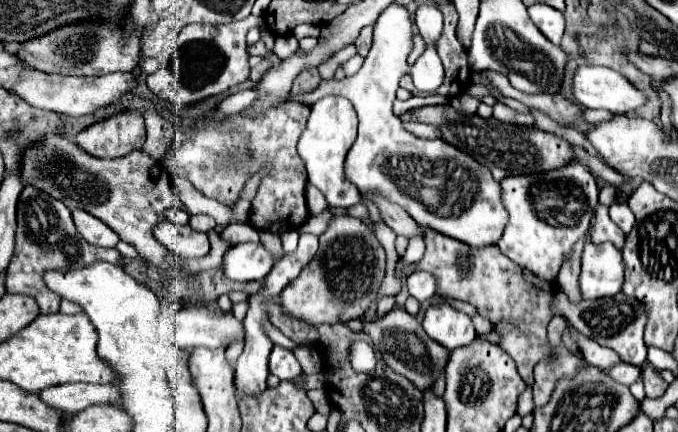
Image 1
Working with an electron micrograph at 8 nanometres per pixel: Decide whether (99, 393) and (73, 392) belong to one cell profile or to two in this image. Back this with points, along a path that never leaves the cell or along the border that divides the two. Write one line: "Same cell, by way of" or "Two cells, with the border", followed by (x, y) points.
Same cell, by way of (85, 395)

